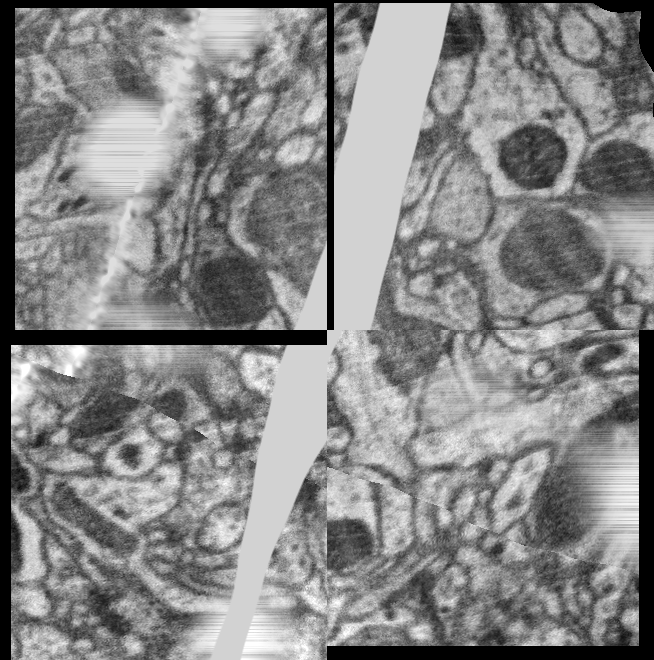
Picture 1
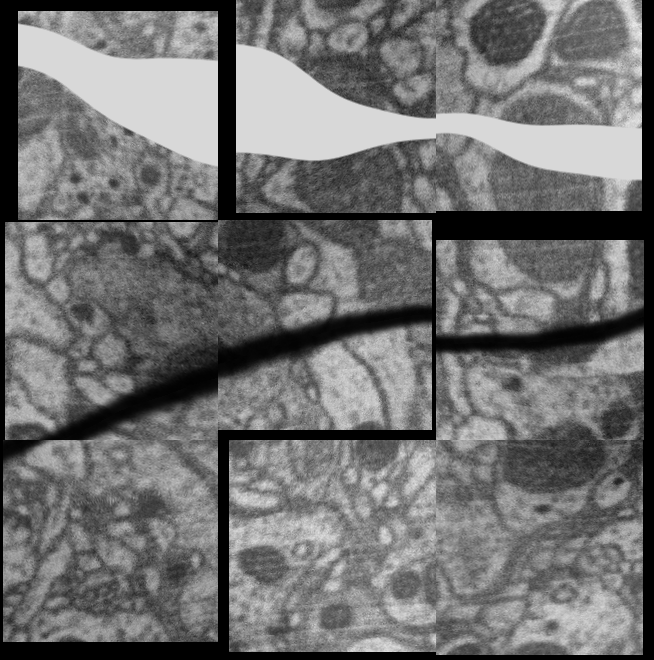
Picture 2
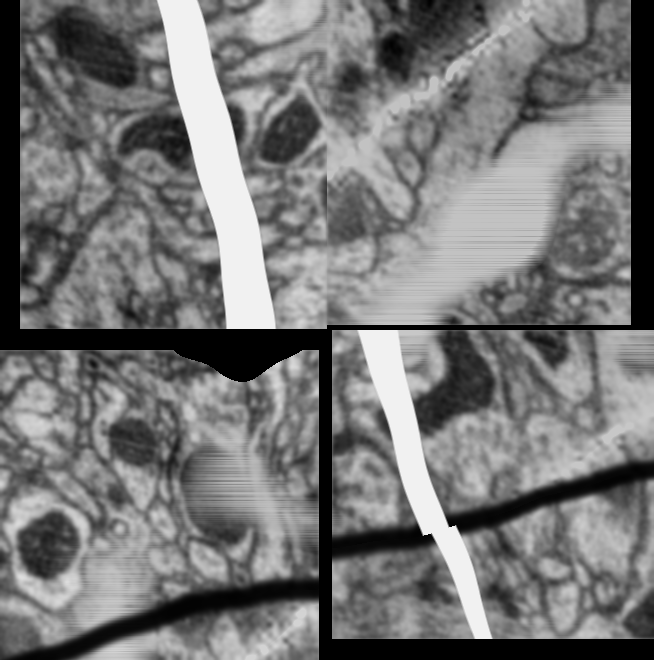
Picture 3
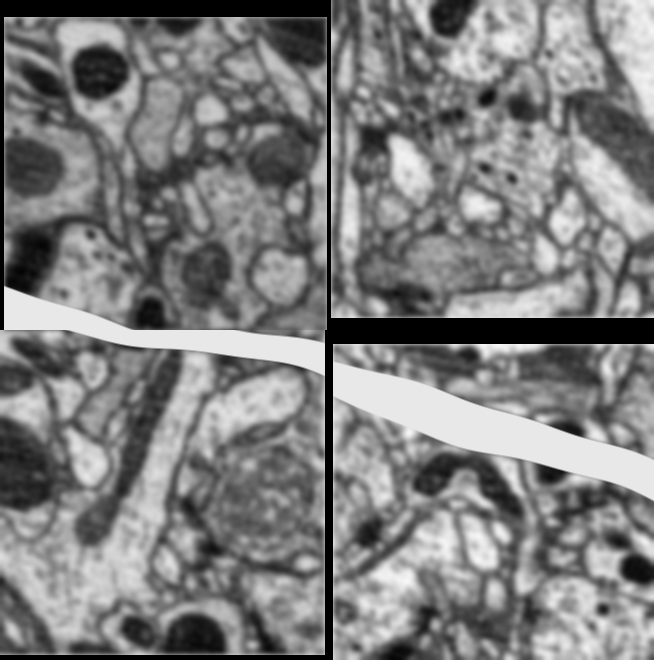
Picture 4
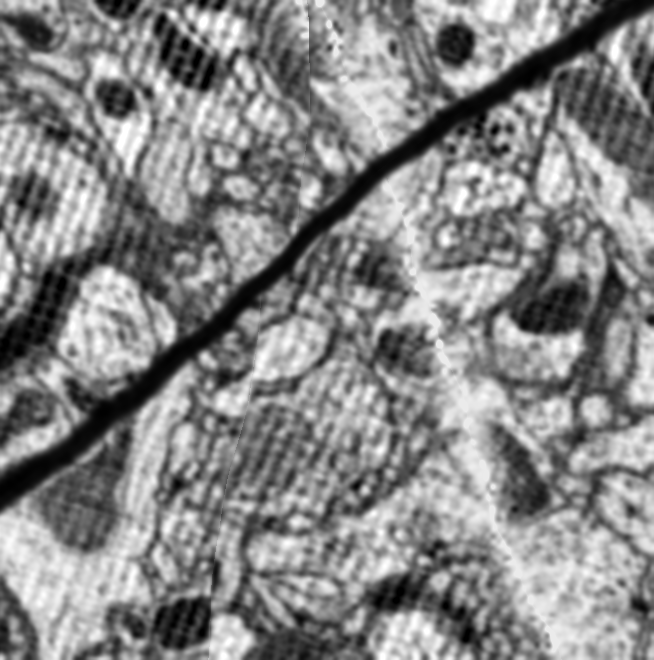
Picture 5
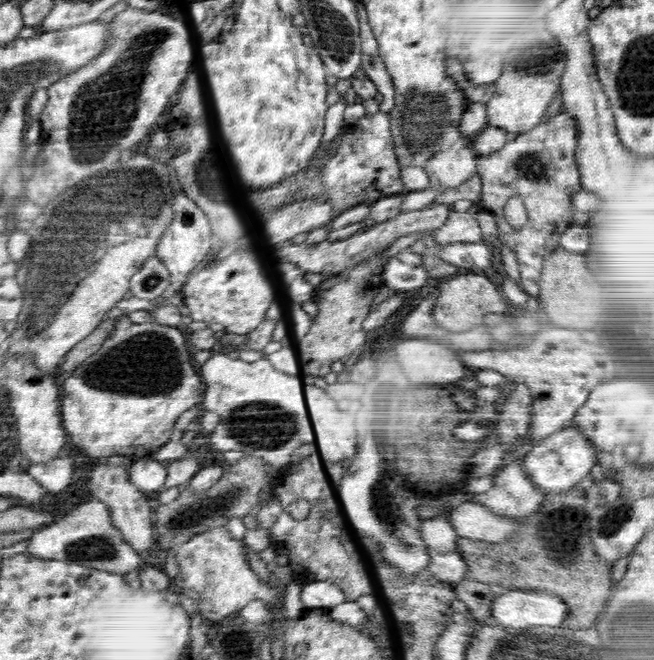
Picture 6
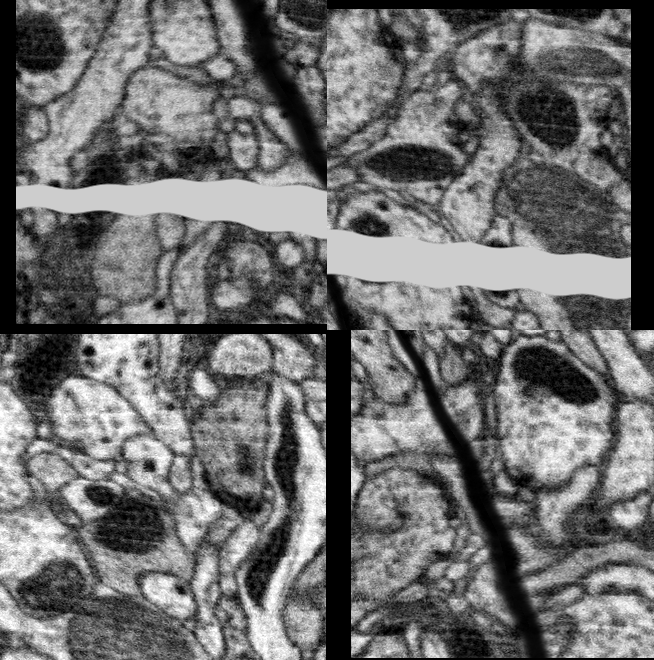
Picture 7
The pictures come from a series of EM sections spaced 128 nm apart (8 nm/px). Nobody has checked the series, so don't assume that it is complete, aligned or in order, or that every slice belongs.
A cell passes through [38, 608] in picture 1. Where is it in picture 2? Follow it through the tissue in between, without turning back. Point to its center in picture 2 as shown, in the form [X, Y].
[62, 453]

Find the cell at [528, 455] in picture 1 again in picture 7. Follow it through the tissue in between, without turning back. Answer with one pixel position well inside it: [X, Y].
[174, 596]

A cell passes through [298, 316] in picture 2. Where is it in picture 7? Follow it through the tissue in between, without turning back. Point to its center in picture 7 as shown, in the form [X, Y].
[241, 353]

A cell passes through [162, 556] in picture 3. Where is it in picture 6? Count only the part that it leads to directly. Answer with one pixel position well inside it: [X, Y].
[450, 168]

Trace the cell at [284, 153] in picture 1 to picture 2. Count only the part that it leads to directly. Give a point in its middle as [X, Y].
[345, 40]

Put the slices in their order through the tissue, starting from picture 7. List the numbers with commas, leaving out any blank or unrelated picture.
7, 6, 5, 4, 3, 2, 1

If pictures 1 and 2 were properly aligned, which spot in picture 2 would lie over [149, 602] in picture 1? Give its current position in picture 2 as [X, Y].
[198, 484]

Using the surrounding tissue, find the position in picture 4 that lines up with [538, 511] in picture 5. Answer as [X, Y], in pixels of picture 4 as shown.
[549, 580]

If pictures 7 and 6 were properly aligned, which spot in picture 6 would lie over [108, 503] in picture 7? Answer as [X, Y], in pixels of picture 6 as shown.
[594, 529]

